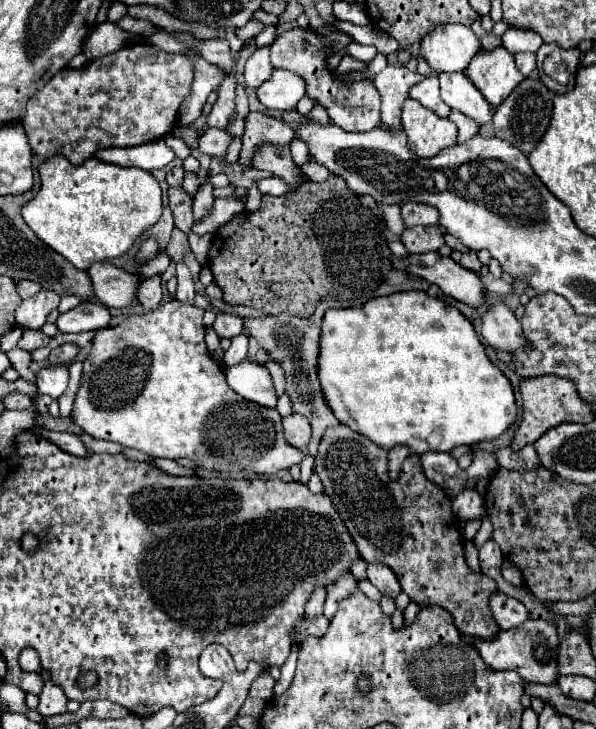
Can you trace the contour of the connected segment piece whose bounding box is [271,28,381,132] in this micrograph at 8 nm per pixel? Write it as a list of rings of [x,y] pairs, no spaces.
[[[293,28],[275,38],[271,44],[273,68],[283,68],[299,74],[307,82],[307,96],[327,108],[333,124],[347,132],[367,132],[381,122],[381,98],[369,78],[347,80],[347,74],[327,68],[327,58],[333,56],[333,42],[317,36],[311,28]]]

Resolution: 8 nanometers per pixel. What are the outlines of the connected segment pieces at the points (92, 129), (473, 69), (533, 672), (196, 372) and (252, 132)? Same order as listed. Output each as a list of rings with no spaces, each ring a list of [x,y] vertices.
[[[153,44],[125,46],[119,52],[87,62],[83,68],[63,68],[39,94],[27,102],[23,128],[29,136],[31,148],[41,158],[55,154],[65,156],[73,164],[83,164],[101,148],[129,148],[143,142],[153,142],[165,136],[177,124],[179,102],[191,88],[191,62],[183,54],[167,54]]]
[[[503,46],[479,52],[469,62],[463,74],[477,86],[477,90],[485,96],[485,100],[495,108],[525,78],[523,74],[519,74],[513,56]]]
[[[529,618],[517,628],[499,630],[489,640],[471,638],[469,642],[477,648],[483,662],[487,662],[493,670],[515,670],[525,682],[535,684],[551,684],[557,678],[557,626],[549,624],[547,620]]]
[[[171,300],[143,316],[131,316],[119,326],[99,330],[85,358],[83,384],[77,390],[71,420],[93,438],[137,448],[153,458],[189,458],[207,470],[275,474],[299,464],[303,452],[285,440],[281,414],[241,398],[227,386],[223,368],[213,362],[205,346],[203,312],[197,306]]]
[[[249,112],[247,114],[247,122],[245,122],[245,136],[243,136],[243,148],[241,148],[241,156],[237,160],[237,164],[243,170],[251,168],[251,160],[253,160],[253,150],[251,146],[261,140],[263,142],[271,142],[273,146],[287,146],[293,142],[293,128],[289,124],[285,124],[283,120],[275,120],[269,118],[261,112]]]

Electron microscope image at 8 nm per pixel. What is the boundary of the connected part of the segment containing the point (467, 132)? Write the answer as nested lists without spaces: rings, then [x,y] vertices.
[[[451,110],[449,120],[455,122],[457,128],[459,128],[459,138],[457,138],[459,142],[467,142],[469,138],[473,138],[473,136],[479,132],[479,126],[475,126],[475,122],[471,122],[471,118],[463,116],[463,114],[457,112],[457,110]]]

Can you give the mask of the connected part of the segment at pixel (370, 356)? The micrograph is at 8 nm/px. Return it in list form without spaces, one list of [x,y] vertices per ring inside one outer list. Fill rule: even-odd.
[[[397,292],[391,296],[381,296],[373,298],[367,304],[359,308],[331,308],[325,312],[323,318],[323,334],[321,334],[321,356],[319,356],[319,378],[323,386],[323,394],[327,398],[327,404],[331,406],[333,414],[339,418],[341,424],[347,424],[359,434],[365,434],[375,442],[377,446],[389,450],[395,444],[405,444],[413,454],[425,454],[429,450],[433,452],[451,452],[457,446],[471,446],[479,444],[483,440],[495,440],[499,438],[505,430],[511,428],[511,424],[517,418],[517,404],[513,396],[513,386],[509,378],[487,358],[485,346],[481,344],[475,326],[453,306],[447,306],[439,298],[431,298],[425,292]]]

